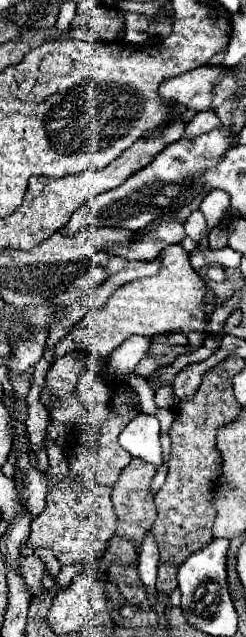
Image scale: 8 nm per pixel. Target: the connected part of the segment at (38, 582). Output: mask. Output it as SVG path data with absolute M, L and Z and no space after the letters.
M22 556L22 574L24 574L24 580L28 582L28 586L32 586L32 594L40 592L40 586L42 586L42 578L44 578L44 572L46 572L46 566L44 562L38 558L38 556Z

